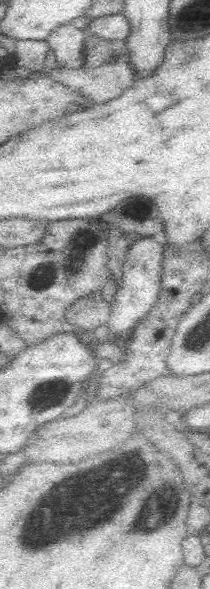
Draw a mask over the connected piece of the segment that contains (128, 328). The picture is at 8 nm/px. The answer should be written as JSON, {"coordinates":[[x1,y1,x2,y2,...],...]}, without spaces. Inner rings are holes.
{"coordinates":[[143,237,130,246,124,260,121,279,111,301,111,310,104,323,108,327,108,337,130,335,135,325,140,323,158,301,161,292,162,247,154,238]]}

